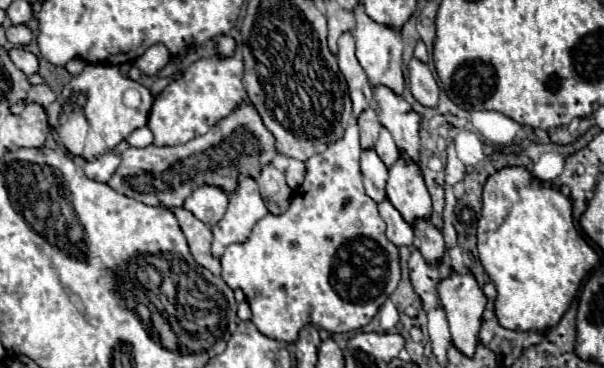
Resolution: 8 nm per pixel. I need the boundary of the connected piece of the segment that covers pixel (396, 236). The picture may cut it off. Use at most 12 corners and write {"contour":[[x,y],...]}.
{"contour":[[389,199],[379,203],[387,237],[397,247],[413,243],[413,227]]}

